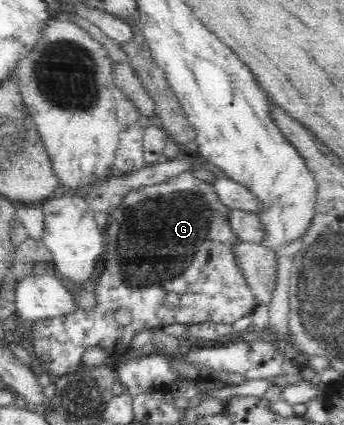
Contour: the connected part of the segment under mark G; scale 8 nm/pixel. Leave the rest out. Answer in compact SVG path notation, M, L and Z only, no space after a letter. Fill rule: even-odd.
M192 171L183 172L170 178L171 179L167 182L158 185L141 187L139 190L129 193L123 201L121 201L121 203L119 203L116 208L111 211L107 227L105 228L103 234L105 239L105 254L103 255L105 271L103 271L100 277L98 277L93 290L93 293L95 293L95 297L97 298L97 304L93 308L77 308L70 314L35 320L34 323L31 323L29 337L31 338L31 343L33 343L33 349L35 351L34 358L44 371L47 371L53 378L59 376L62 377L69 372L74 372L79 366L83 365L82 355L88 347L101 347L105 350L105 352L107 352L107 356L121 357L121 355L129 353L128 346L131 345L131 339L135 337L135 334L144 329L151 329L155 327L162 328L163 326L171 325L172 323L186 323L190 326L203 322L232 324L240 317L253 313L257 305L259 305L255 294L252 292L251 286L246 282L244 275L239 270L238 263L235 262L235 253L233 249L234 245L240 239L230 228L230 208L219 200L219 197L215 194L215 190L213 190L213 185L195 178ZM167 293L179 294L179 306L169 309L163 305L163 300ZM121 307L129 309L132 315L131 322L125 327L119 325L113 316L117 310L121 309Z

